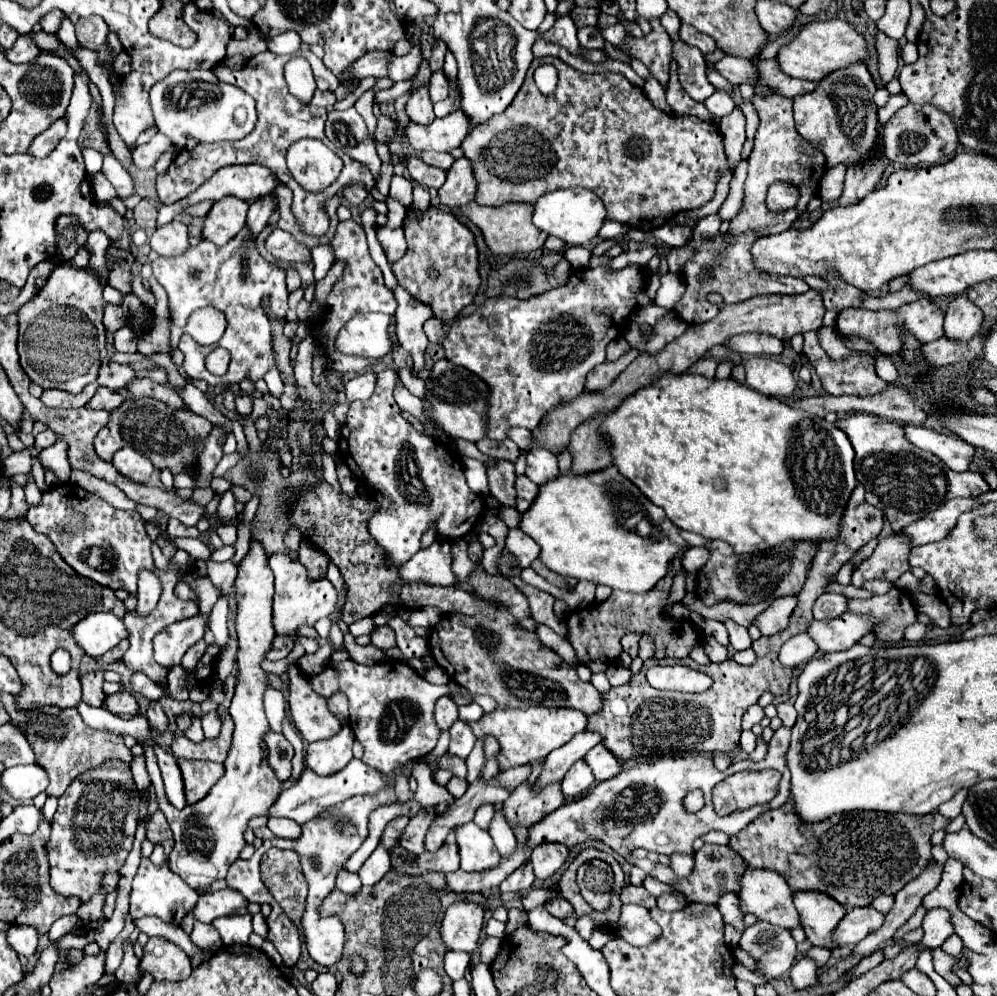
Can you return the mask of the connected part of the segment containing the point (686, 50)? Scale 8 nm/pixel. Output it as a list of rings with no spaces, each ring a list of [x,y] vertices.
[[[675,40],[671,60],[679,64],[679,82],[693,100],[705,102],[715,92],[715,88],[707,82],[707,76],[705,76],[707,64],[699,48],[689,46],[681,40]]]

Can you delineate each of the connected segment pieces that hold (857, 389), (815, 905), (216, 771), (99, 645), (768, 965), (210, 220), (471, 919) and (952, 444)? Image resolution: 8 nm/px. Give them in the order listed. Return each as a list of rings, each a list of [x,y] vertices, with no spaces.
[[[805,332],[803,334],[805,342],[803,342],[803,352],[805,356],[809,358],[809,364],[811,368],[817,372],[823,388],[827,394],[831,396],[839,396],[839,394],[851,394],[851,396],[873,396],[877,392],[881,392],[883,388],[887,388],[887,382],[881,380],[877,374],[875,374],[875,368],[873,368],[873,360],[869,354],[861,354],[861,352],[853,352],[851,356],[843,358],[843,360],[833,360],[825,354],[825,350],[819,346],[819,340],[817,340],[817,334],[815,332]]]
[[[797,892],[795,908],[801,914],[803,930],[813,946],[835,950],[839,944],[833,940],[833,930],[845,916],[845,908],[819,892]]]
[[[177,760],[183,780],[185,780],[185,796],[187,804],[197,804],[203,800],[213,784],[225,774],[225,766],[217,762],[203,762],[203,760]]]
[[[93,614],[83,618],[75,628],[73,636],[77,644],[85,650],[87,656],[99,658],[113,646],[117,646],[121,640],[129,638],[127,626],[121,618],[113,614]]]
[[[757,922],[743,932],[739,948],[749,952],[761,964],[761,976],[765,980],[777,978],[787,972],[797,958],[797,946],[785,928],[775,928],[767,922]]]
[[[227,196],[213,204],[203,222],[203,240],[213,242],[215,246],[225,246],[243,226],[247,218],[249,204],[243,200],[235,200],[235,196]]]
[[[453,902],[441,926],[443,942],[449,950],[461,950],[471,954],[477,948],[483,928],[483,908],[477,902]]]
[[[905,426],[905,436],[917,448],[935,454],[941,462],[945,462],[953,472],[967,472],[975,454],[975,446],[959,440],[957,436],[947,436],[937,430],[929,430],[923,426]]]

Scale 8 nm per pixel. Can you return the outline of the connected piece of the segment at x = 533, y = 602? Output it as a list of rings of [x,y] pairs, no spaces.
[[[515,576],[515,588],[519,588],[527,598],[529,598],[529,606],[531,606],[531,616],[533,620],[537,622],[543,622],[545,626],[549,626],[551,630],[555,630],[557,634],[561,636],[567,636],[567,628],[565,624],[553,614],[553,596],[531,586],[531,584],[525,584],[519,576]]]

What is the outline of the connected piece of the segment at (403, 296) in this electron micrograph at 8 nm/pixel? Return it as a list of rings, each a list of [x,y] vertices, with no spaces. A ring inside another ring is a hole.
[[[397,286],[393,290],[399,306],[395,312],[397,318],[397,337],[399,344],[413,359],[413,370],[423,370],[425,364],[425,346],[427,346],[427,336],[423,332],[425,320],[433,316],[431,308],[417,298],[413,298],[403,286]]]

